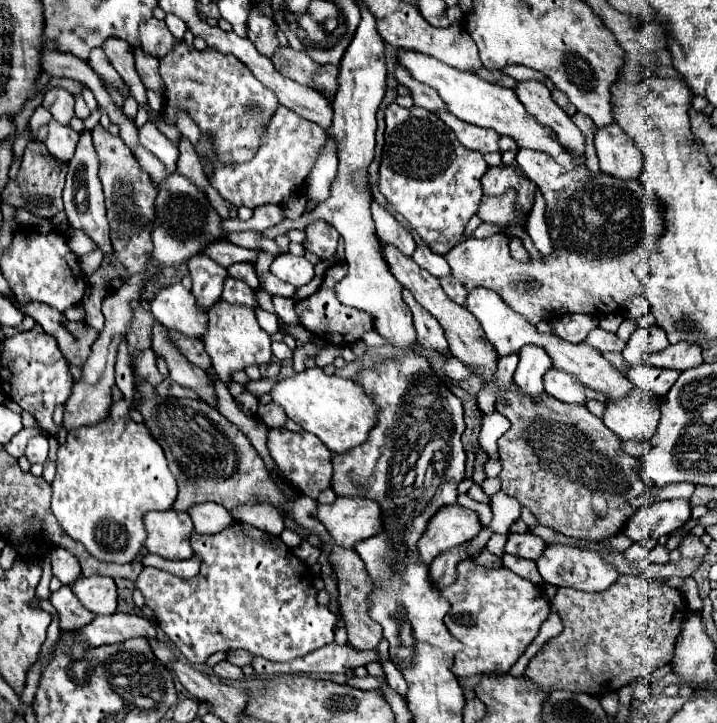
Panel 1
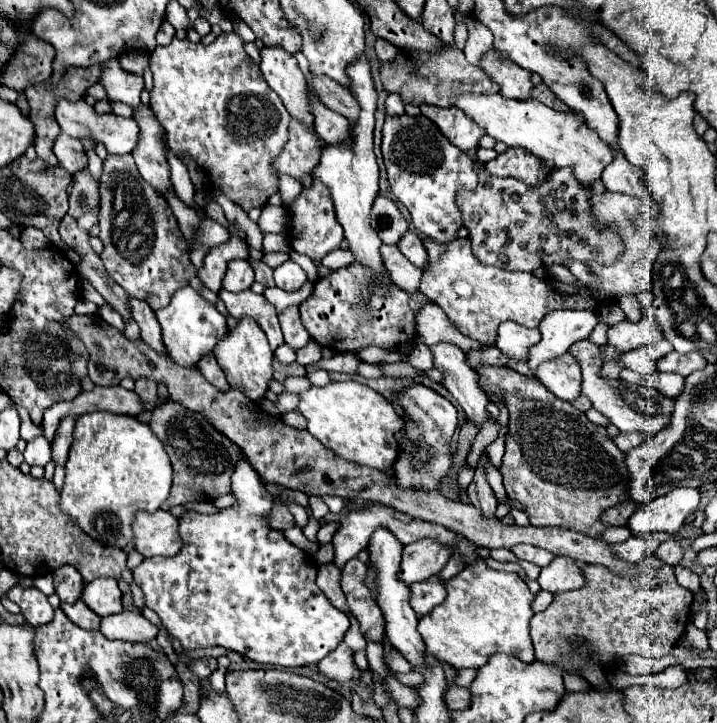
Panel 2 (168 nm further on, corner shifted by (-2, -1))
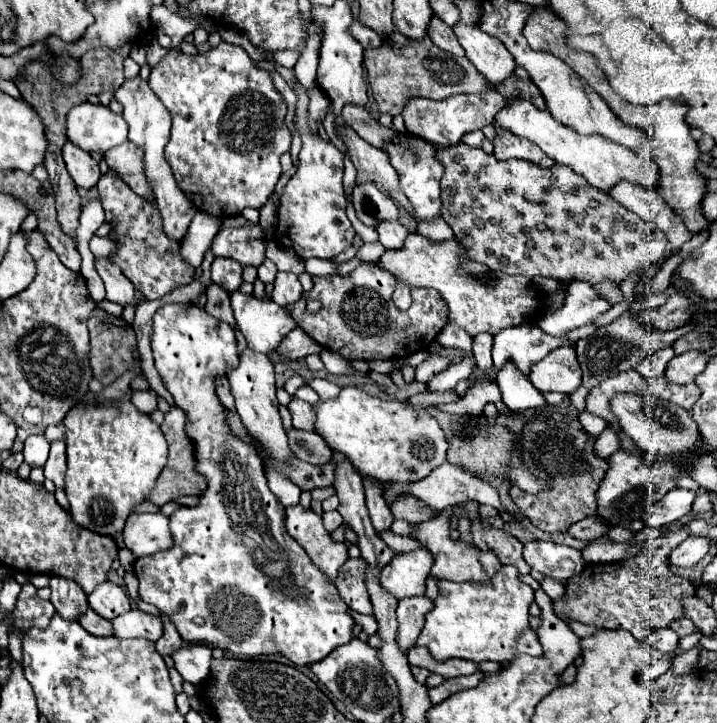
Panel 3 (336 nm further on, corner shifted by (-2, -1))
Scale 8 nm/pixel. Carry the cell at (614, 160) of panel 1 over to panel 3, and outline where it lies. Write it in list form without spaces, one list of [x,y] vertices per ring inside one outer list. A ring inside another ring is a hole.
[[[618,182],[618,186],[612,186],[608,194],[630,212],[636,212],[640,218],[660,228],[668,236],[670,248],[678,250],[684,242],[692,238],[684,222],[672,212],[672,208],[656,192],[650,192],[642,186],[634,186],[630,182]]]

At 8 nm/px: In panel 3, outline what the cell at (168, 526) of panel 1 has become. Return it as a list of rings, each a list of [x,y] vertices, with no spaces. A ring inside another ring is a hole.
[[[130,514],[124,528],[126,548],[132,550],[136,558],[150,556],[160,550],[168,550],[174,546],[168,516],[164,514]]]

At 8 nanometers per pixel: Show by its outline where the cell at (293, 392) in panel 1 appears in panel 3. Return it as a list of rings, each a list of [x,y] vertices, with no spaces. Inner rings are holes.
[[[344,388],[336,398],[320,400],[314,410],[314,430],[324,438],[328,448],[344,454],[356,470],[380,482],[416,482],[446,460],[448,442],[444,432],[438,422],[420,408],[380,400],[358,388]]]

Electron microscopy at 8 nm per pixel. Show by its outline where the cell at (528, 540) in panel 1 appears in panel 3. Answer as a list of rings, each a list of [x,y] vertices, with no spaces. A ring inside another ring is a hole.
[[[542,540],[524,544],[524,560],[530,568],[556,580],[568,580],[570,576],[580,574],[586,566],[580,550]]]

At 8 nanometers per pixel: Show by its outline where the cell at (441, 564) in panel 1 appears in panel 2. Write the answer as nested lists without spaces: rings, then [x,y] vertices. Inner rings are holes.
[[[432,576],[426,582],[410,586],[410,606],[414,608],[418,618],[426,616],[434,606],[442,604],[444,598],[446,598],[446,588],[444,582],[438,580],[438,576]]]

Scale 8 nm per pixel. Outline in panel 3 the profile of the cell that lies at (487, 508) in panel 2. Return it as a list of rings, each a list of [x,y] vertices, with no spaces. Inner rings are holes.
[[[478,506],[478,516],[472,520],[470,526],[474,544],[480,546],[480,550],[492,550],[502,564],[512,564],[518,568],[520,574],[528,574],[530,566],[522,558],[522,542],[518,542],[518,538],[512,538],[504,530],[498,530],[484,522],[488,518],[494,518],[496,514],[498,512],[492,506]]]

